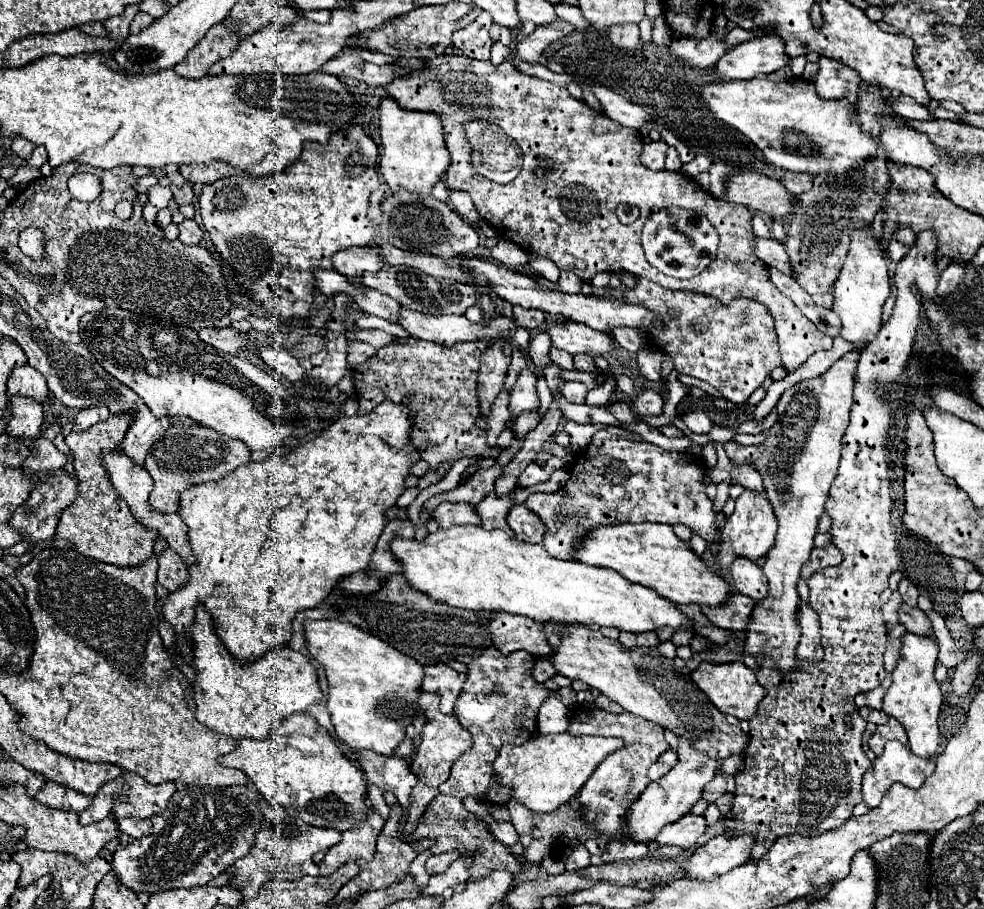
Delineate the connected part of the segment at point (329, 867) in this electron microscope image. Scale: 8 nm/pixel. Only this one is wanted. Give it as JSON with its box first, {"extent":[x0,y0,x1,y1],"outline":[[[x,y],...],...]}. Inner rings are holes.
{"extent":[318,811,384,875],"outline":[[[370,811],[366,823],[344,831],[342,841],[330,847],[326,857],[318,865],[320,875],[334,873],[346,861],[372,861],[376,853],[376,837],[380,835],[382,827],[384,827],[384,819],[376,811]]]}

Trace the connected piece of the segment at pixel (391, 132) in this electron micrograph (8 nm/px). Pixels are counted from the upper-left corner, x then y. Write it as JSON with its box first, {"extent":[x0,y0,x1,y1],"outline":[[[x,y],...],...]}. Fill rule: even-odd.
{"extent":[378,99,450,193],"outline":[[[382,99],[378,105],[380,113],[380,139],[382,153],[378,171],[392,191],[406,189],[410,193],[432,193],[434,185],[442,179],[450,167],[450,153],[444,141],[444,127],[438,115],[406,111],[394,99]]]}

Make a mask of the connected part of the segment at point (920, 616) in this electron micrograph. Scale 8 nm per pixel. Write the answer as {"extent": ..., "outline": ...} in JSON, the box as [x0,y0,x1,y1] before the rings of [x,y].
{"extent":[898,603,936,641],"outline":[[[902,603],[898,615],[900,615],[900,623],[906,625],[908,633],[922,635],[922,637],[928,637],[928,639],[934,639],[936,641],[936,635],[932,631],[932,623],[930,623],[930,619],[926,617],[924,611],[914,609],[914,607],[908,607],[908,605]]]}

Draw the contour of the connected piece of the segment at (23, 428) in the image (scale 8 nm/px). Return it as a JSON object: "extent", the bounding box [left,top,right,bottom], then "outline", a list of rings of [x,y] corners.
{"extent":[8,397,42,441],"outline":[[[10,397],[10,403],[12,415],[8,423],[8,435],[34,441],[42,431],[42,405],[32,401],[32,397]]]}

